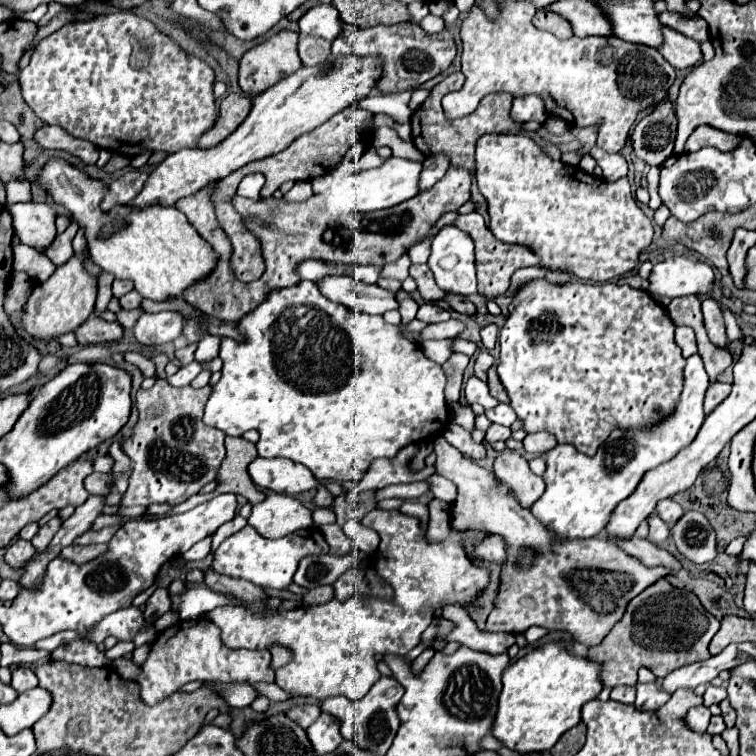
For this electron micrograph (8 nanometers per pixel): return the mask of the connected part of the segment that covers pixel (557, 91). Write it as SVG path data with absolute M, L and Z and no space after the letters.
M505 1L501 17L495 21L487 19L479 7L469 11L461 23L465 83L461 91L443 97L445 117L459 119L473 113L479 101L495 91L507 91L513 97L537 95L545 101L549 115L573 127L597 125L597 147L619 153L637 115L667 97L675 81L675 69L657 49L627 43L613 35L557 39L533 25L531 17L535 13L537 9L523 1Z

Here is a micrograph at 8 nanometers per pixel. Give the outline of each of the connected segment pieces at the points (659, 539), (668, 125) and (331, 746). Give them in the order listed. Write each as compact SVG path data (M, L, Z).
M657 513L649 517L649 537L647 539L651 543L663 543L665 539L669 539L669 527L665 525L665 521L661 521Z
M671 101L657 105L635 127L631 141L639 159L649 165L661 165L673 155L673 143L677 135L677 119Z
M323 711L321 717L317 717L317 721L307 729L307 735L309 735L317 755L331 753L343 741L341 721L337 717L333 717L331 713Z

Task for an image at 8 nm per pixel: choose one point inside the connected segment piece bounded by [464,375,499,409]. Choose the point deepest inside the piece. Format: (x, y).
(475, 391)

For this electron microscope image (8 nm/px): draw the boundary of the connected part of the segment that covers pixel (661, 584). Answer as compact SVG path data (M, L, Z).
M661 579L629 601L625 615L603 639L601 645L589 647L587 657L603 663L603 685L635 685L639 667L649 667L655 675L665 675L669 655L681 655L683 659L669 659L681 665L691 665L711 657L709 641L719 631L719 621L699 603L699 599L685 589L673 587L667 579Z

